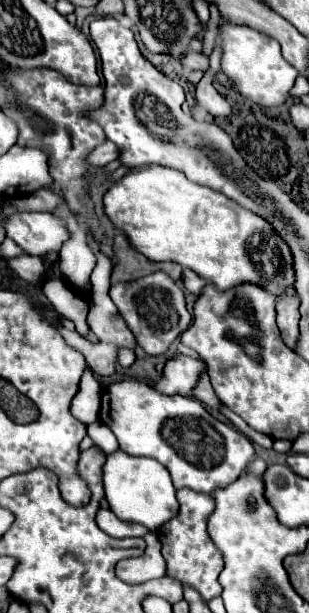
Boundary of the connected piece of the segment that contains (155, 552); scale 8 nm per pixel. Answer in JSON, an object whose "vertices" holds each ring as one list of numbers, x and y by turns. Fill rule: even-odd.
{"vertices":[[149,531,143,539,147,543,147,549,141,557,117,563,117,577,127,583,143,583,159,577,159,573,165,573,165,559,161,555,161,543,157,533]]}

